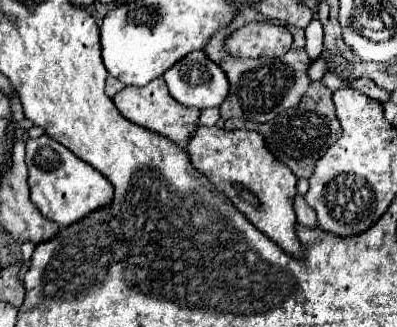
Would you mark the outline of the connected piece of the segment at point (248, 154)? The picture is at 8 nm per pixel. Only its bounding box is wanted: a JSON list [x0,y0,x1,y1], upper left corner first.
[184,127,300,257]

